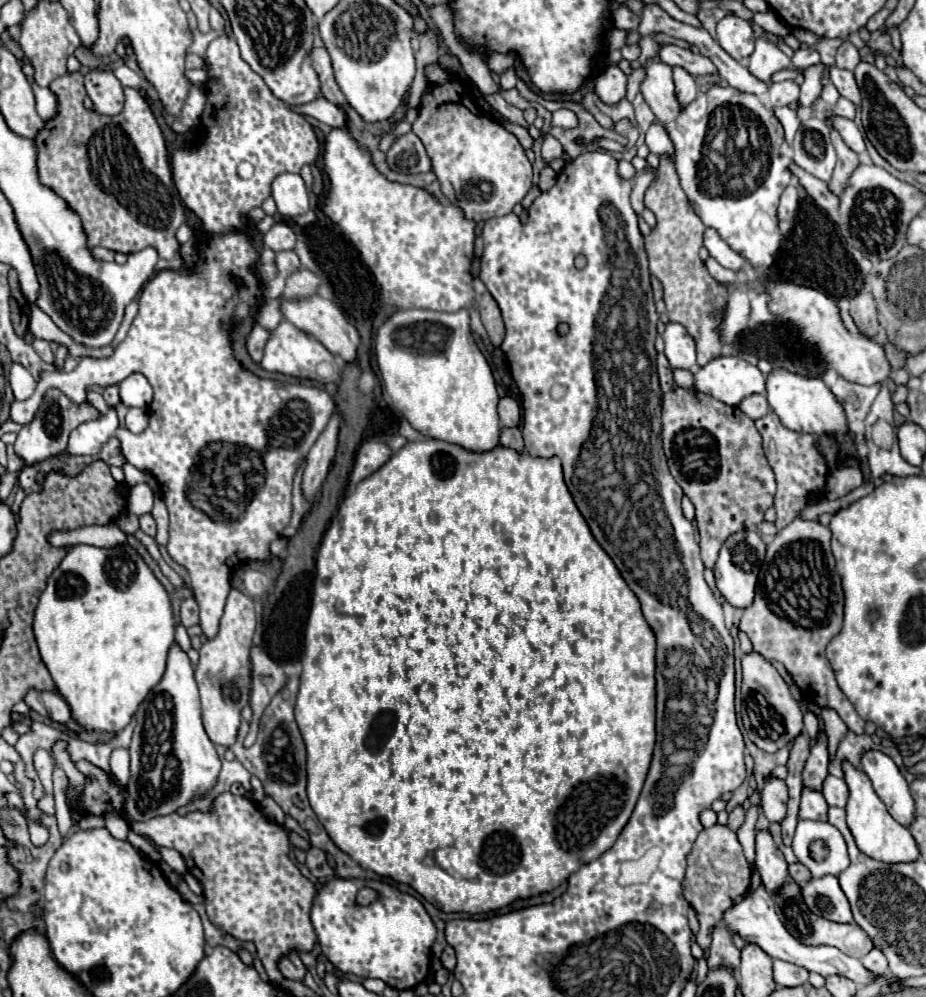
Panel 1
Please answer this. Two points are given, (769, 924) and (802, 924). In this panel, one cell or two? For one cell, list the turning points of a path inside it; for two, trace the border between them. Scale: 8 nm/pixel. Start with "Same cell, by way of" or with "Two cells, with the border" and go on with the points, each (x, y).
Two cells, with the border (772, 897), (780, 921), (782, 921), (784, 927), (787, 927), (793, 936), (796, 936), (796, 939), (807, 944), (822, 944)

